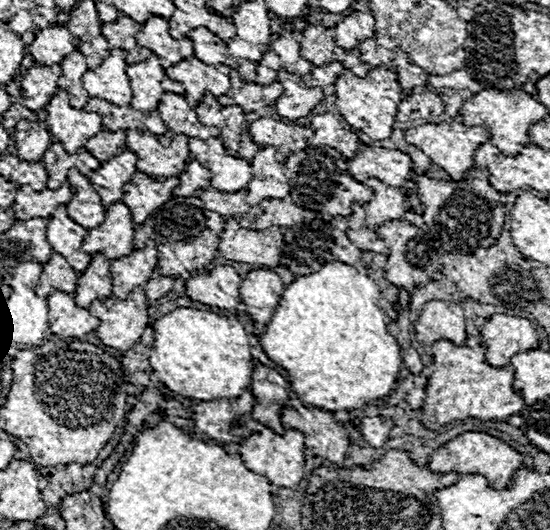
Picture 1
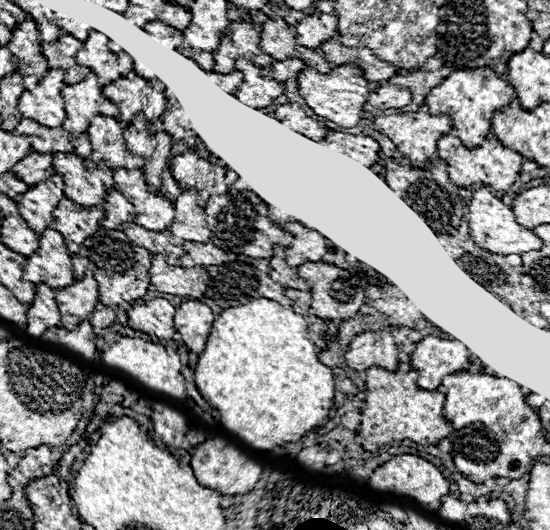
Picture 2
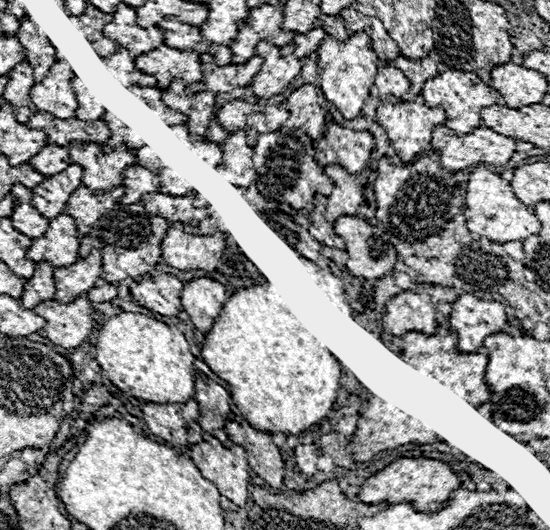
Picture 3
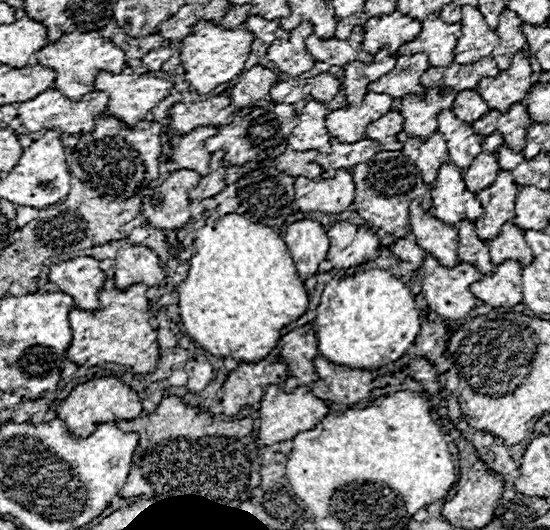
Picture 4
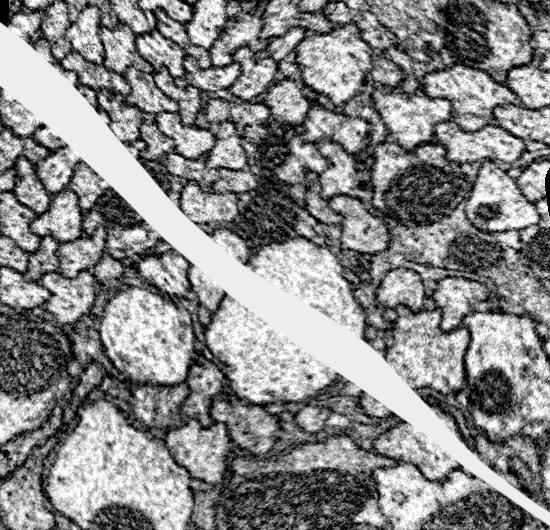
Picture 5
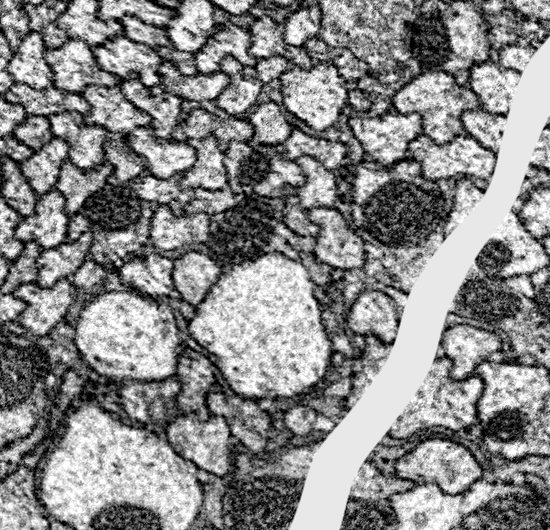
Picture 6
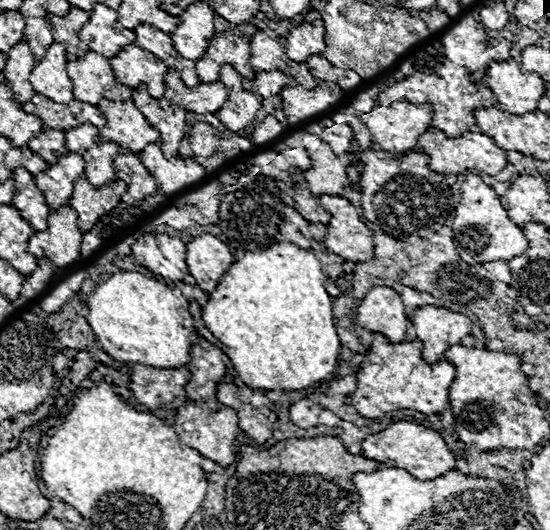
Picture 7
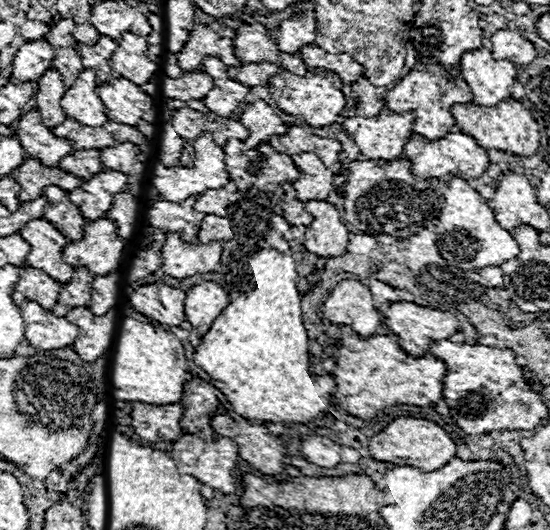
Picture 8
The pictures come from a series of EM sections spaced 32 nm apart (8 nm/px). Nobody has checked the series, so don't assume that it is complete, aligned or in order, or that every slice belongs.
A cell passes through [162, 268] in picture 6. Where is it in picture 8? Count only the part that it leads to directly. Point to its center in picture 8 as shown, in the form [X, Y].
[163, 304]

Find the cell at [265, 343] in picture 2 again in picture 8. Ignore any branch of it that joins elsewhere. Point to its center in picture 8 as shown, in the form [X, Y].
[259, 343]

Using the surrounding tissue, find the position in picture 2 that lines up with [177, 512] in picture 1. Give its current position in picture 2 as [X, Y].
[134, 517]

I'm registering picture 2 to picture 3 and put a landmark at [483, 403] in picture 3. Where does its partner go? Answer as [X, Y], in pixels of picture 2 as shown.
[441, 441]

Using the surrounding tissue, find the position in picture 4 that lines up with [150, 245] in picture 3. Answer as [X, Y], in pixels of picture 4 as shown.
[364, 191]

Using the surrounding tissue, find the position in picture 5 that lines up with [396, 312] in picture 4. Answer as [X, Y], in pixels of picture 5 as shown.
[121, 322]

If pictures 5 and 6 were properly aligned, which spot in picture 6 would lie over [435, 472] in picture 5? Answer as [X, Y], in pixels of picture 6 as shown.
[458, 485]

